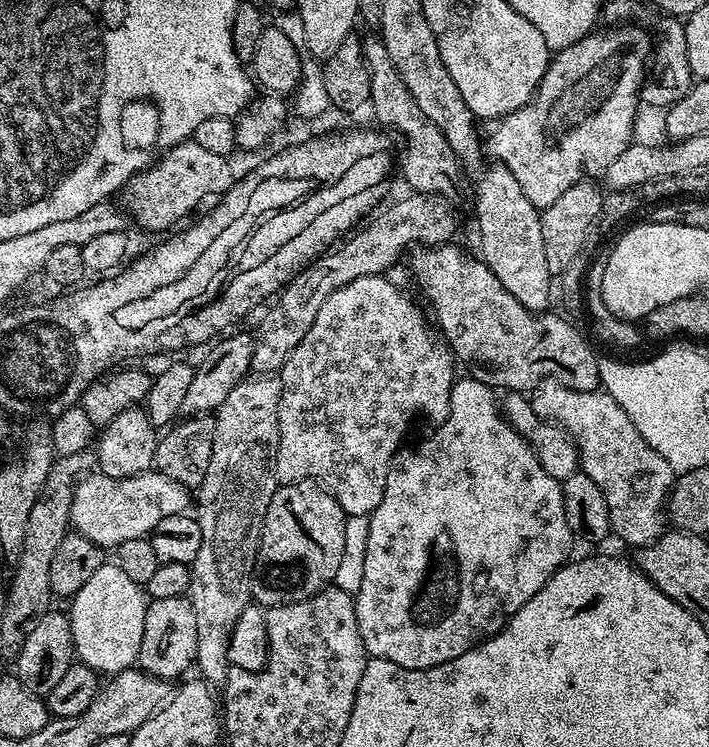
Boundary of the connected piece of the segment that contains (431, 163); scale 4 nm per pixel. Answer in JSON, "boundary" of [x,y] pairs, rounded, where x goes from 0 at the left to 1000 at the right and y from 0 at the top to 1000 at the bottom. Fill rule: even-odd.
{"boundary":[[[532,47],[509,55],[512,78],[518,86],[522,99],[523,131],[520,134],[522,146],[525,145],[529,158],[537,165],[537,170],[547,174],[560,171],[570,182],[573,190],[567,214],[561,222],[567,225],[567,233],[580,250],[583,258],[591,261],[630,262],[638,258],[646,246],[646,222],[649,224],[647,210],[643,210],[635,193],[629,190],[628,181],[618,174],[615,166],[606,163],[595,147],[590,143],[590,137],[578,127],[578,120],[561,100],[554,83],[550,82],[550,72],[544,68],[540,54]]]}

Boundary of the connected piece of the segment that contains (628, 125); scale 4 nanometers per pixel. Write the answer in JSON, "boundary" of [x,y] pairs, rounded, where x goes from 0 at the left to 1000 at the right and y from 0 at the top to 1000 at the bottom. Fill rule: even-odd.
{"boundary":[[[858,35],[848,40],[836,40],[829,47],[822,48],[815,56],[810,56],[804,62],[788,66],[774,79],[773,92],[764,104],[764,110],[759,115],[759,120],[750,129],[748,137],[742,137],[742,142],[736,142],[731,147],[725,147],[725,153],[709,157],[698,167],[700,171],[694,177],[694,183],[687,183],[685,198],[694,202],[693,213],[695,216],[712,220],[719,228],[719,233],[725,233],[725,238],[731,238],[731,249],[736,249],[736,254],[742,260],[742,265],[748,265],[748,270],[753,277],[763,281],[776,276],[776,270],[781,270],[798,254],[804,254],[804,249],[822,242],[825,238],[835,238],[839,233],[850,232],[852,226],[860,222],[860,217],[866,217],[866,212],[872,212],[872,206],[877,206],[884,201],[887,193],[893,191],[894,182],[891,175],[897,171],[897,145],[903,139],[903,119],[908,115],[911,98],[917,91],[917,76],[922,70],[921,50],[914,50],[914,43],[908,37],[886,37],[891,35]]]}

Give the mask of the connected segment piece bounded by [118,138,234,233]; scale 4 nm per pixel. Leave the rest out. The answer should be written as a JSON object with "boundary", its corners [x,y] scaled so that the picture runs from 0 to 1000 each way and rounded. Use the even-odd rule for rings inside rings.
{"boundary":[[[267,185],[258,193],[236,199],[193,236],[185,236],[168,258],[168,272],[176,285],[192,293],[195,304],[209,311],[236,312],[247,307],[247,300],[258,289],[268,288],[293,261],[309,265],[327,250],[330,234],[322,218],[323,210],[296,205]]]}

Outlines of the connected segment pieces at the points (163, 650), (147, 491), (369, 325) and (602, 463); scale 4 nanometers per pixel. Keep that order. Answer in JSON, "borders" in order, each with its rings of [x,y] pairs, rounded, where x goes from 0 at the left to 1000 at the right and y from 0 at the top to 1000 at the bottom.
{"borders":[[[[265,798],[210,802],[195,885],[197,898],[220,905],[224,910],[247,912],[247,905],[258,906],[258,900],[275,890],[278,870],[279,833],[274,827],[269,802]]],[[[135,629],[109,643],[103,652],[100,705],[138,732],[161,736],[172,726],[183,726],[183,720],[213,719],[228,693],[261,689],[267,684],[265,664],[267,655],[219,629],[189,640],[155,640]]],[[[542,367],[512,369],[471,388],[454,404],[454,415],[449,415],[443,436],[432,442],[432,452],[415,463],[415,474],[403,479],[392,499],[394,647],[446,644],[477,671],[487,692],[519,691],[539,672],[553,612],[566,604],[570,577],[591,552],[599,552],[615,570],[629,565],[635,554],[640,478],[630,459],[618,454],[605,424],[598,424],[591,410],[580,407],[547,372]]],[[[769,509],[756,515],[748,534],[753,554],[797,573],[812,593],[818,605],[817,631],[825,632],[832,645],[849,656],[849,667],[855,667],[860,683],[866,718],[893,728],[897,736],[935,718],[942,660],[951,647],[948,625],[928,602],[914,596],[906,581],[900,581],[900,570],[889,565],[889,554],[866,538],[863,529],[850,522],[810,522],[786,514],[783,509]]]]}

